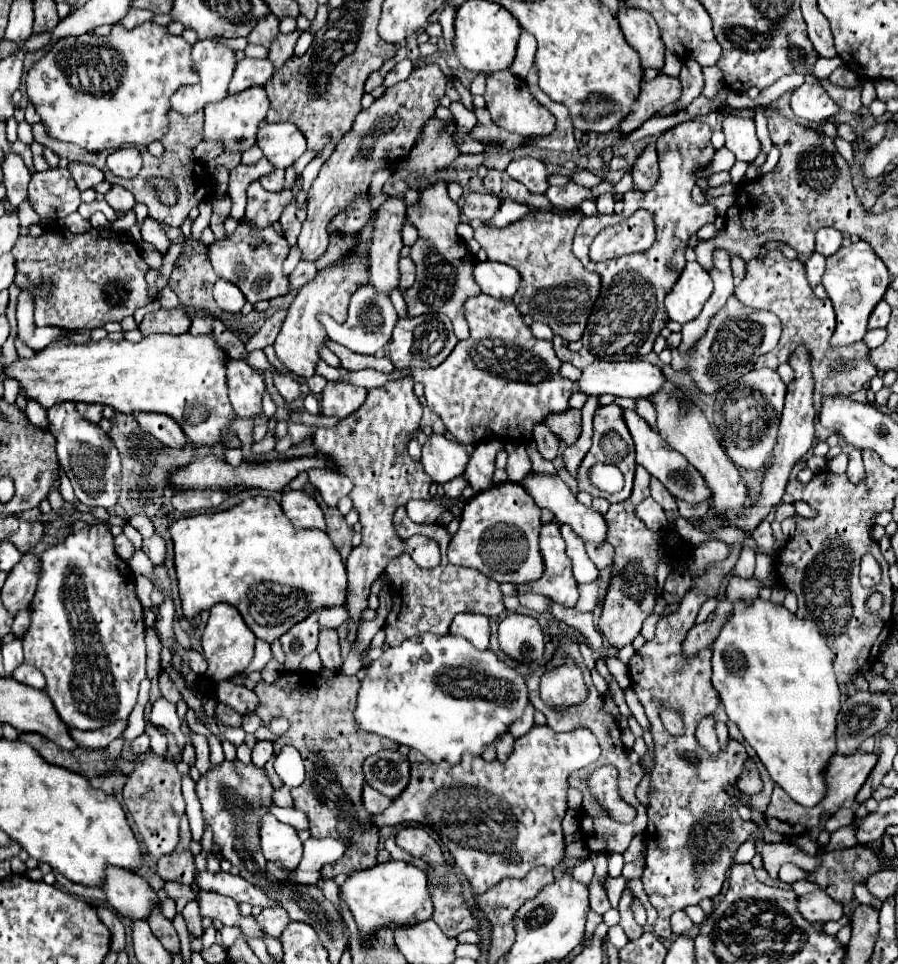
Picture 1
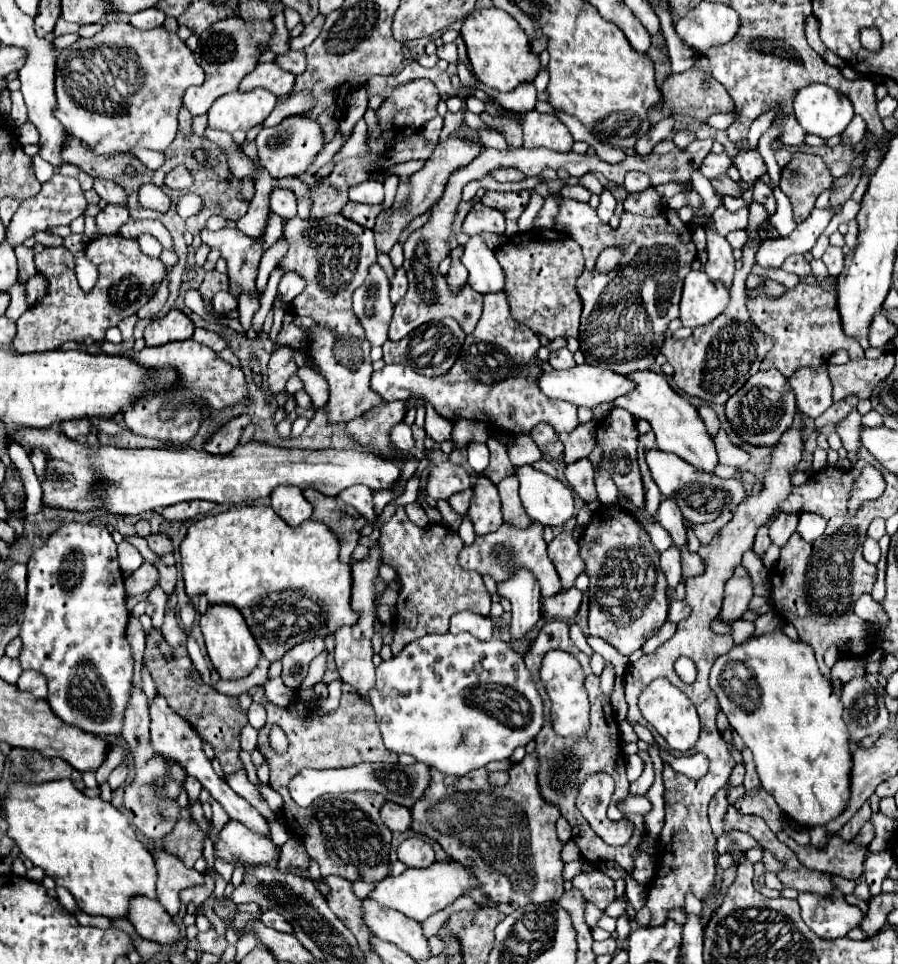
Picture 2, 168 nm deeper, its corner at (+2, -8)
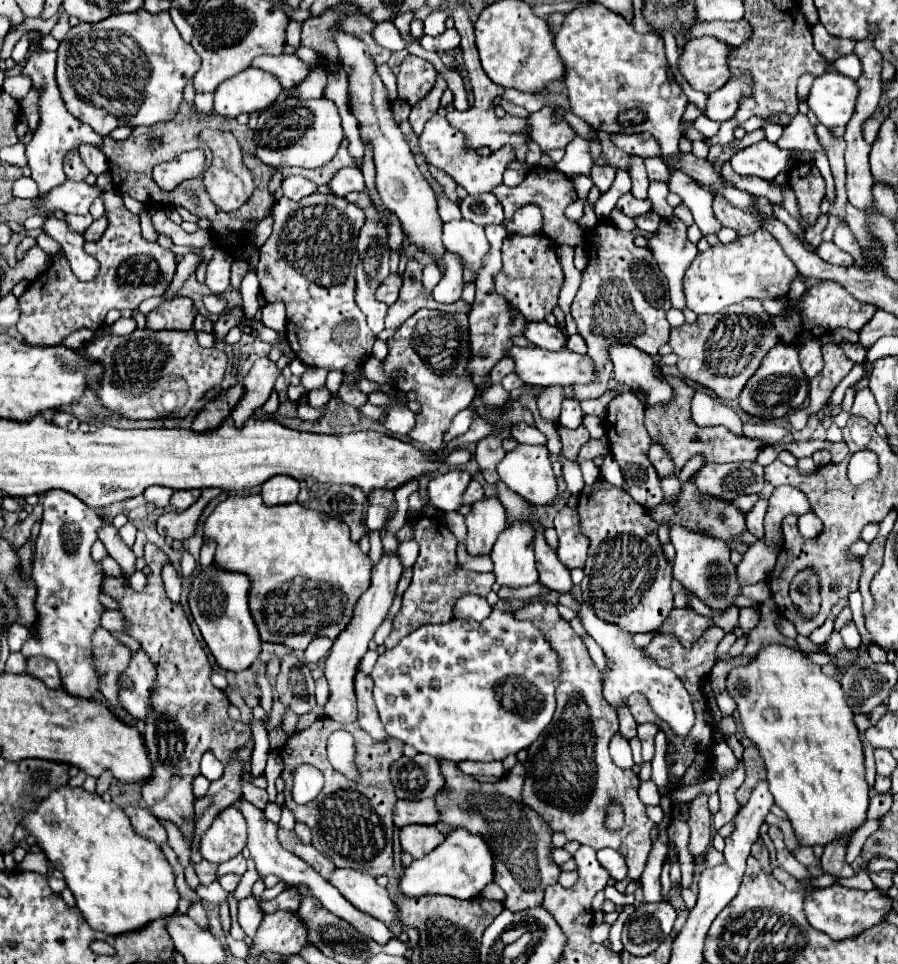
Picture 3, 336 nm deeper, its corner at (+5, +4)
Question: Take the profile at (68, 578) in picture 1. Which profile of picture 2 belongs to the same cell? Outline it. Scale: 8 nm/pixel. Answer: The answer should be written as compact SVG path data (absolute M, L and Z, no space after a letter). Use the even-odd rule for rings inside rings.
M67 523L27 563L27 605L19 633L23 641L21 667L45 675L49 685L47 701L63 723L99 737L121 735L123 713L133 687L135 661L127 641L129 611L125 607L127 593L123 581L123 571L117 563L117 545L105 525Z

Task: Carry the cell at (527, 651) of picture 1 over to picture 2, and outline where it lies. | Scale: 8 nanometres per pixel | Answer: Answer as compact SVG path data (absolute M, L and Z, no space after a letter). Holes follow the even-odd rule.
M521 569L505 583L497 583L497 591L513 605L509 633L521 641L539 621L539 583L527 569Z

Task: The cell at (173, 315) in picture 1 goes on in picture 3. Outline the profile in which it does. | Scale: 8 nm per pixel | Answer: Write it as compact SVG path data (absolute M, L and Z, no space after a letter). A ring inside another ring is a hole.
M174 297L170 301L164 301L154 311L148 313L146 327L154 329L154 331L162 331L162 329L190 331L192 323L194 323L192 299L188 299L188 297Z

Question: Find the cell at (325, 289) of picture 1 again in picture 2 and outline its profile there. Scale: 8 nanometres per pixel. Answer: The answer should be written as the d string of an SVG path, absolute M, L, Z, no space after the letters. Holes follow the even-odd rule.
M279 345L269 359L269 389L273 395L285 391L285 383L289 377L297 375L299 367L295 367L293 349L289 345Z

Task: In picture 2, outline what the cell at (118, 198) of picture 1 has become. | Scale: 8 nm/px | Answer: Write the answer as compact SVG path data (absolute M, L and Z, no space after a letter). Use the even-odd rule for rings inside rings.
M95 179L93 189L99 193L99 197L107 203L113 205L125 205L127 203L127 193L123 187L119 187L117 183L109 181L109 179Z

